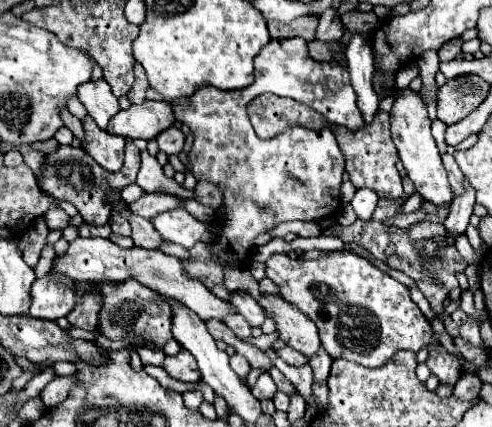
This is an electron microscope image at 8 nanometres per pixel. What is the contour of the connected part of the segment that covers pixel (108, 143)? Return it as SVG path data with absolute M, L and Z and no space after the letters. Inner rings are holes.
M90 117L84 121L86 141L82 147L94 161L104 167L106 171L118 171L124 165L124 137L110 135L108 131L102 131Z

